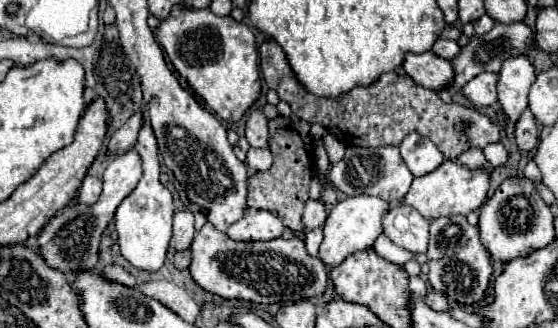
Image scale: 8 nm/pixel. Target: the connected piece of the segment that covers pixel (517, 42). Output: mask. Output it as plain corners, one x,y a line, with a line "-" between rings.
524,22
518,24
496,24
488,34
484,36
474,36
466,48
462,48
460,56
456,56
456,60
452,60
456,78
452,82
452,90
460,90
466,82
470,82
472,78
476,78
482,72
500,72
504,60
508,58
516,58
522,54
528,54
530,50
536,48
536,36
532,32
532,28
528,28

